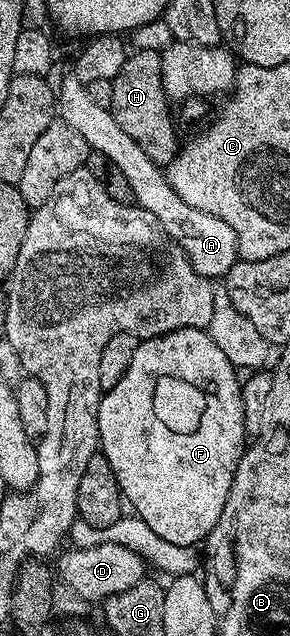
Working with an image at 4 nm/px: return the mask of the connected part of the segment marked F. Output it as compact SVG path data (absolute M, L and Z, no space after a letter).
M196 327L180 328L179 330L167 329L167 334L161 332L139 341L136 353L132 355L132 364L128 364L128 372L120 376L116 388L103 393L98 405L98 445L108 464L112 466L122 497L134 509L133 513L156 536L168 540L168 544L180 544L181 546L197 547L205 543L206 537L216 528L216 520L220 520L220 512L224 512L224 504L228 500L228 492L232 488L232 480L236 476L236 468L240 464L244 451L248 446L246 432L246 413L242 403L242 383L238 380L238 372L235 366L216 348L216 344L210 339L206 330L197 330Z

